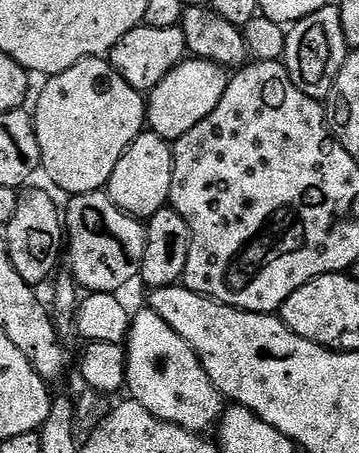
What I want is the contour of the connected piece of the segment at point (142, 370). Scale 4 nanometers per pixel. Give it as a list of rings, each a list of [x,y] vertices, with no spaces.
[[[151,309],[144,310],[132,316],[129,324],[129,338],[124,344],[125,382],[127,391],[133,394],[130,395],[132,402],[143,405],[147,413],[159,417],[164,423],[182,427],[184,431],[205,433],[208,427],[216,428],[223,414],[223,406],[221,407],[223,396],[215,389],[211,377],[207,377],[191,345],[187,345],[187,341],[183,341],[183,337],[179,337],[179,333],[175,333],[175,329],[171,329],[171,325],[167,325],[167,321],[159,317],[159,313]]]

